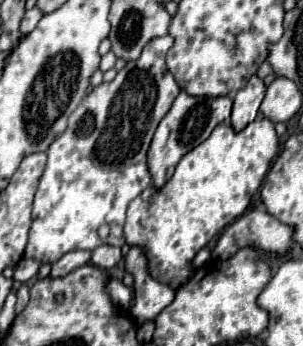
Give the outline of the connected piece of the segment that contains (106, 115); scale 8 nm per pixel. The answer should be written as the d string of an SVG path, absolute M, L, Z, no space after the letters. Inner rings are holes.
M170 35L152 39L142 55L136 61L126 63L122 71L118 71L116 79L110 83L102 83L94 87L90 95L84 97L80 107L70 115L66 131L48 147L48 161L44 173L40 177L40 185L34 197L32 211L32 229L26 245L26 257L44 263L58 261L64 253L74 249L96 249L104 243L122 247L124 245L124 217L130 201L138 197L146 187L150 187L150 173L146 171L146 151L150 147L150 139L170 103L174 103L180 87L166 67L166 51L172 47L174 39ZM100 225L110 225L110 235L106 239L98 237Z

